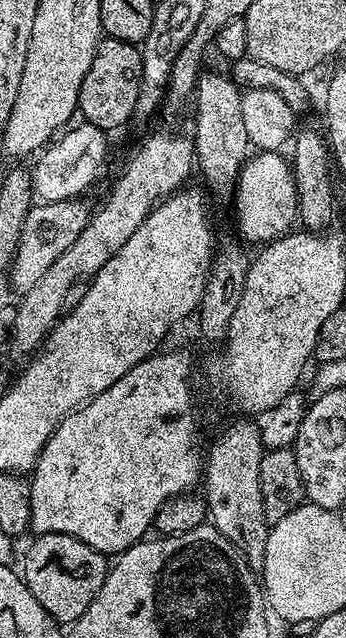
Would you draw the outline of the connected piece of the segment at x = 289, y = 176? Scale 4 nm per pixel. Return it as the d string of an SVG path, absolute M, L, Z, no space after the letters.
M258 151L250 155L241 167L241 176L237 179L235 201L237 200L237 220L241 223L241 232L256 246L264 246L278 236L284 236L294 227L297 214L297 184L293 180L293 170L288 159L281 157L280 151Z

